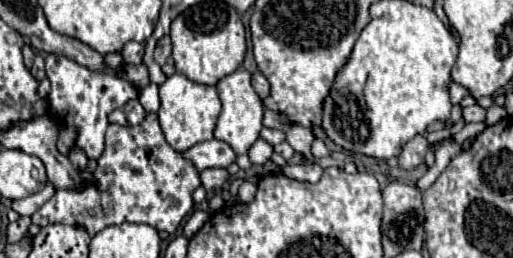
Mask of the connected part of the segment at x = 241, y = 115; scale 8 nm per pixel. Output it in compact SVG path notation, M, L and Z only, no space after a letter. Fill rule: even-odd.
M238 69L232 75L226 75L216 85L220 101L222 101L222 113L218 117L214 137L220 141L226 141L236 155L248 153L248 149L254 145L254 141L260 137L262 131L262 115L264 115L264 103L256 95L252 87L252 73L246 69Z

